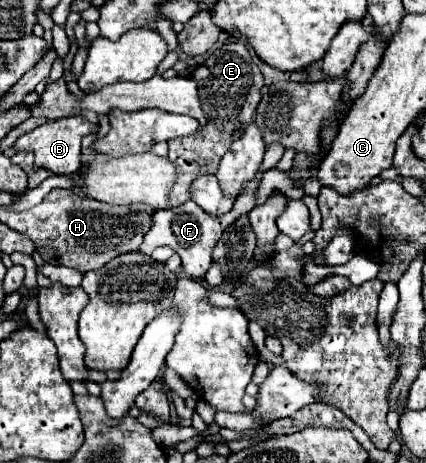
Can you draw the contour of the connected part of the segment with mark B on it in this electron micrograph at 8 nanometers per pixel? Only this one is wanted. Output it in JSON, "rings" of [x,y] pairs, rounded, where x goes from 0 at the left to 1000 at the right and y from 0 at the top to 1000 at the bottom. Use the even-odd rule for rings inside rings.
{"rings":[[[157,251],[129,263],[110,263],[87,272],[82,281],[40,298],[40,324],[77,324],[82,328],[82,363],[110,363],[129,376],[176,376],[190,363],[190,302],[209,289],[223,289],[232,268],[204,263],[195,251]]]}

